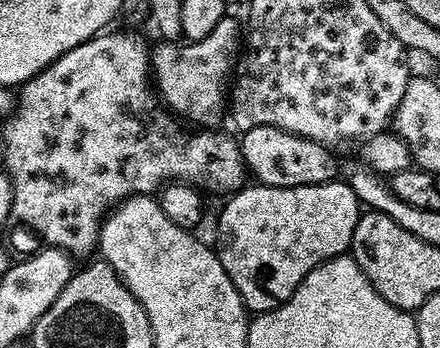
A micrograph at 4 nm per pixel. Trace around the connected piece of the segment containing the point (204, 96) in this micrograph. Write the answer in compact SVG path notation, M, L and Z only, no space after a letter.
M226 16L221 19L220 22L217 22L217 25L213 28L212 33L207 35L205 38L196 41L190 42L172 42L172 41L160 41L159 45L152 47L151 53L151 70L154 85L156 86L158 95L162 98L162 101L166 104L166 107L172 112L175 113L180 119L185 120L187 118L189 121L195 123L196 127L199 127L203 130L213 130L217 127L220 127L222 118L224 120L225 113L227 110L227 105L229 102L229 89L232 83L238 62L240 61L241 55L243 52L243 28L241 28L238 22L233 19L233 16Z

